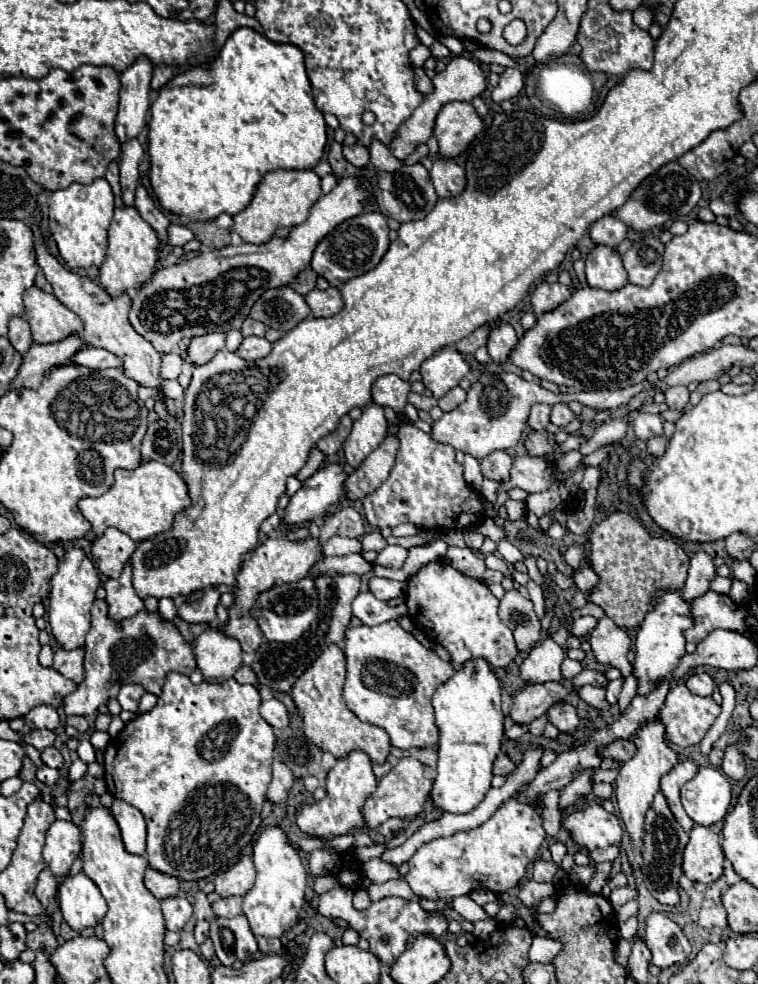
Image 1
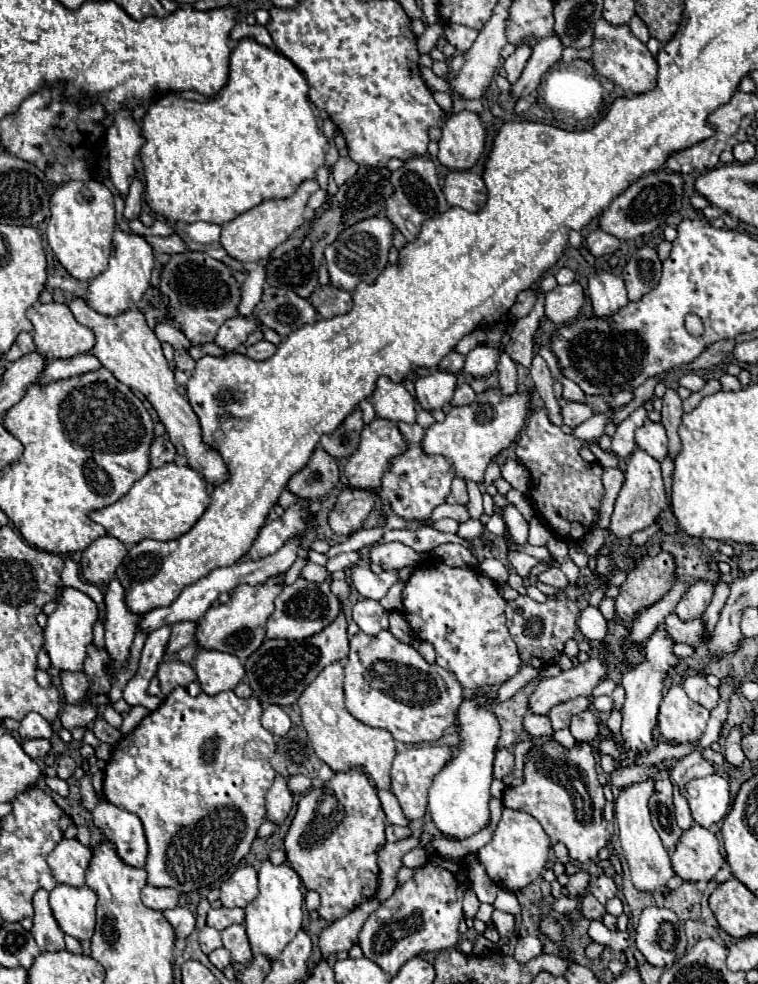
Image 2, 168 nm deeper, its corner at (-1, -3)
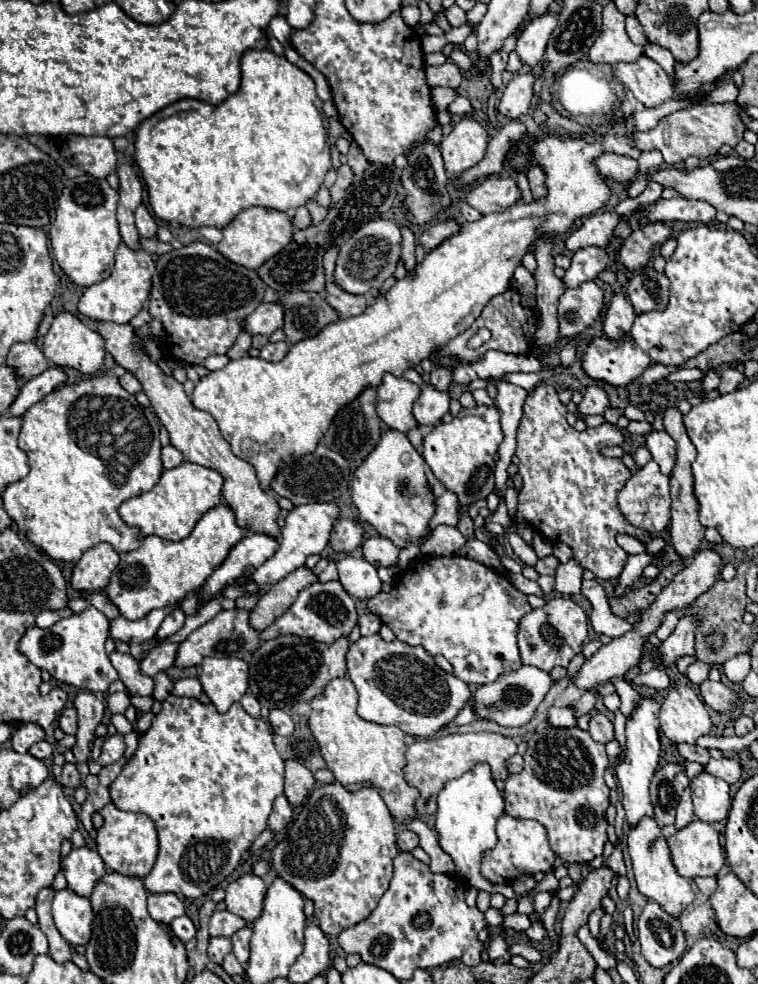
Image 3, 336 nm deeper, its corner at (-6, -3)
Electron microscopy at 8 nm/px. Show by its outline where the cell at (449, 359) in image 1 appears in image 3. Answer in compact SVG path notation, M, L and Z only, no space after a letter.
M427 385L421 391L421 397L413 405L413 417L419 427L439 425L443 415L449 411L449 395Z

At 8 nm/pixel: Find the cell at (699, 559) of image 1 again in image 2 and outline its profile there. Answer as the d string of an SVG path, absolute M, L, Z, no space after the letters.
M698 579L692 585L688 585L688 589L686 589L684 597L678 601L674 613L682 621L696 619L696 617L700 617L706 611L706 607L712 601L712 595L714 595L714 583Z

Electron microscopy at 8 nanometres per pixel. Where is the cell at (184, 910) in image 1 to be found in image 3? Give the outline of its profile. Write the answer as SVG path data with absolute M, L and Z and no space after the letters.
M181 915L181 917L177 917L175 921L171 921L169 927L171 927L173 935L175 935L179 941L183 941L183 943L187 943L189 939L195 937L195 925L193 925L193 921L191 921L187 915Z

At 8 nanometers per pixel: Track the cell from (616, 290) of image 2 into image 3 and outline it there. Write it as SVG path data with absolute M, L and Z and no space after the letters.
M613 295L603 321L605 335L611 337L613 341L619 341L619 337L625 337L631 331L633 321L635 321L635 311L629 299L623 295Z

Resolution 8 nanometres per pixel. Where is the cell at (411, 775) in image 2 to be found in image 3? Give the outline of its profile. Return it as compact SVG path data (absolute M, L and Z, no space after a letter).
M453 733L445 737L429 737L429 739L415 741L407 749L405 777L421 793L417 801L417 815L425 815L425 813L433 815L437 811L437 795L443 789L443 785L455 777L461 777L477 763L487 763L491 767L493 779L505 781L509 775L507 761L515 753L517 753L515 739L499 735L499 733Z

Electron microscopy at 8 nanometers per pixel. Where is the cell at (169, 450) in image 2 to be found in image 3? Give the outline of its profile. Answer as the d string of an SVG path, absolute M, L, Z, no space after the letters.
M173 445L163 447L161 459L163 459L163 467L165 467L165 469L173 469L173 467L177 467L177 465L183 463L183 455L181 455L181 451L177 451Z

